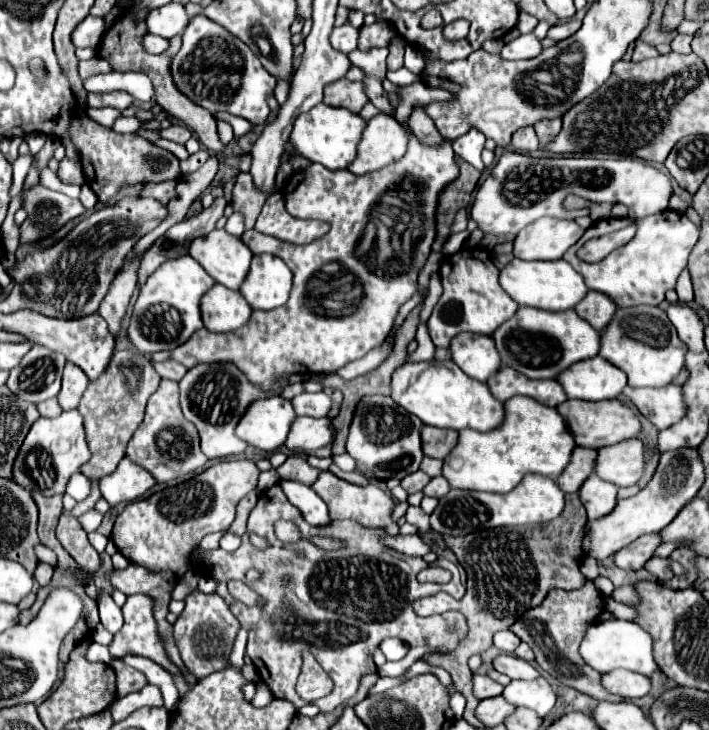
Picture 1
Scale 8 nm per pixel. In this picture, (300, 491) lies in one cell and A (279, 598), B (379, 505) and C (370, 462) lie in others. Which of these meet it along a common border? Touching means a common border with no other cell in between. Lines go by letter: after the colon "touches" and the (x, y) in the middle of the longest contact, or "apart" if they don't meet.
A: touches (299, 509)
B: touches (323, 501)
C: apart

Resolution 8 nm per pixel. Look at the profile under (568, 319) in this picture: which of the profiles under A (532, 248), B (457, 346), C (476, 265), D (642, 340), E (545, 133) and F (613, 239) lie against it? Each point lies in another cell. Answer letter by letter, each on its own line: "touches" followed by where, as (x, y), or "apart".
A: apart
B: touches (497, 350)
C: touches (504, 321)
D: touches (599, 343)
E: apart
F: apart

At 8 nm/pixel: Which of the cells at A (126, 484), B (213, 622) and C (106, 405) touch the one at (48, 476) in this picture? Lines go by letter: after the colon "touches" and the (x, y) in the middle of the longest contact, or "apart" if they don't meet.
A: apart
B: apart
C: touches (85, 438)

